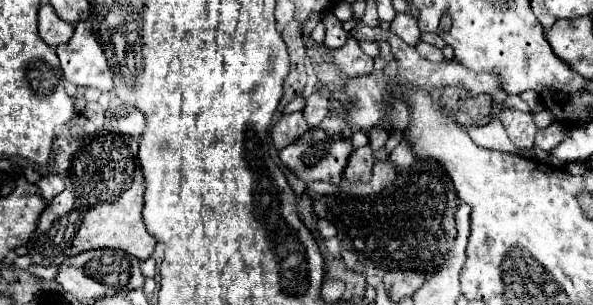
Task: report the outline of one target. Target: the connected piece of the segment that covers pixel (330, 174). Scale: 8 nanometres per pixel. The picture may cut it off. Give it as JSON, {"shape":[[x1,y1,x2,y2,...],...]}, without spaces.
{"shape":[[329,115,325,117,319,125,311,127,299,141,291,143,287,149,281,151,281,161,297,173,299,179,303,181,327,181,339,185,343,177,343,169,347,165,347,157,353,153,353,143,351,143,353,129,343,121,339,115]]}

